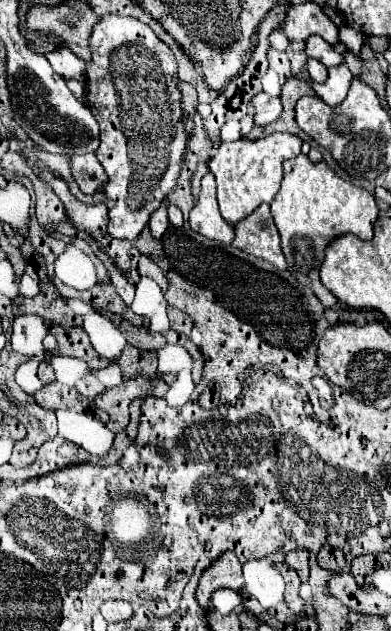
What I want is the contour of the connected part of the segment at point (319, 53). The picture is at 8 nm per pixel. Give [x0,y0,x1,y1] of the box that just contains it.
[306,36,344,66]

